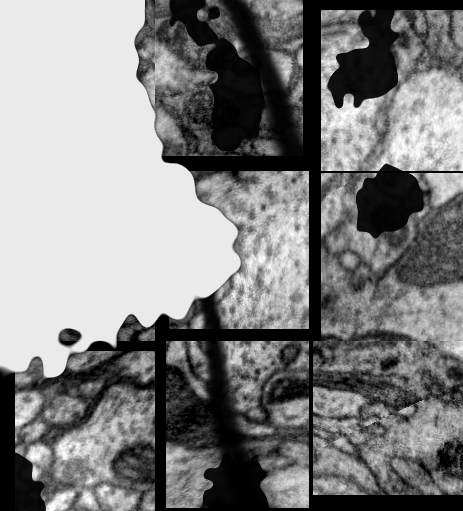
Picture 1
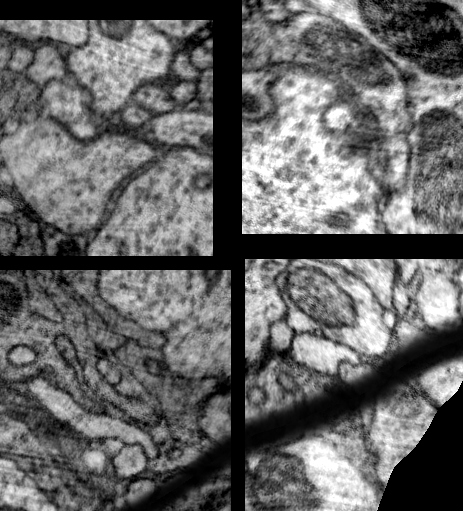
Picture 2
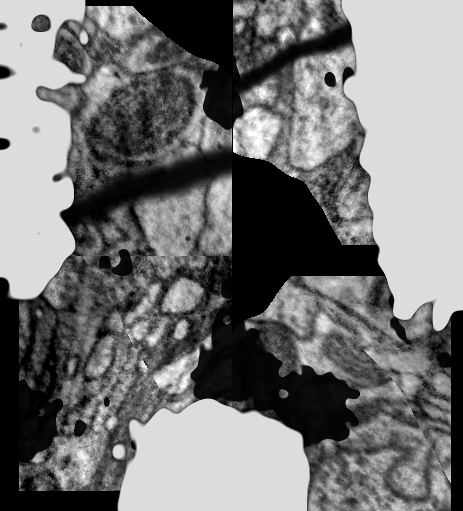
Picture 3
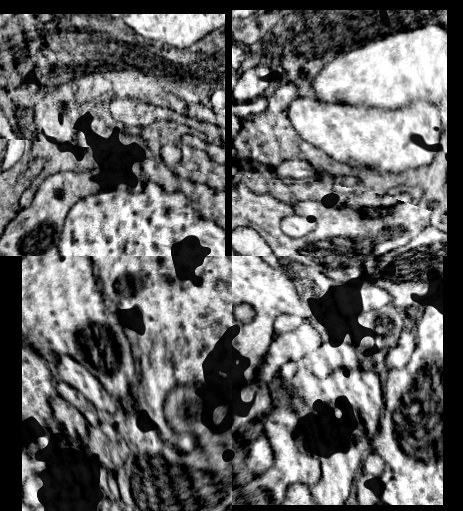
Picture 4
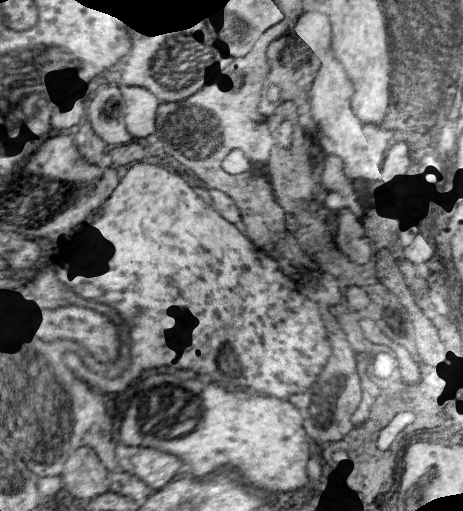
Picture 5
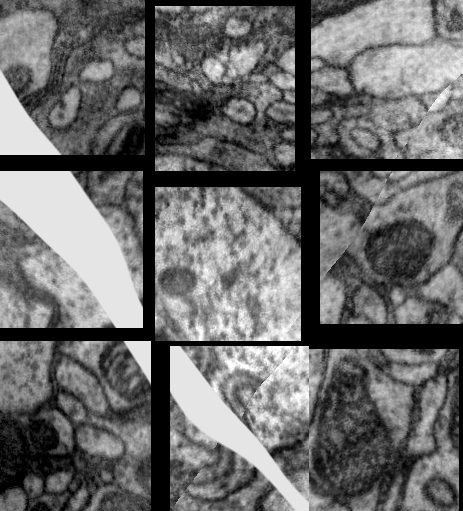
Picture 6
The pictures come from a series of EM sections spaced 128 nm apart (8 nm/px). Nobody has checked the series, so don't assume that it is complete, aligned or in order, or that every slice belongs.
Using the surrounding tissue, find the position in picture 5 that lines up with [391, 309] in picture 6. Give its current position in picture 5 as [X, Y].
[133, 138]

